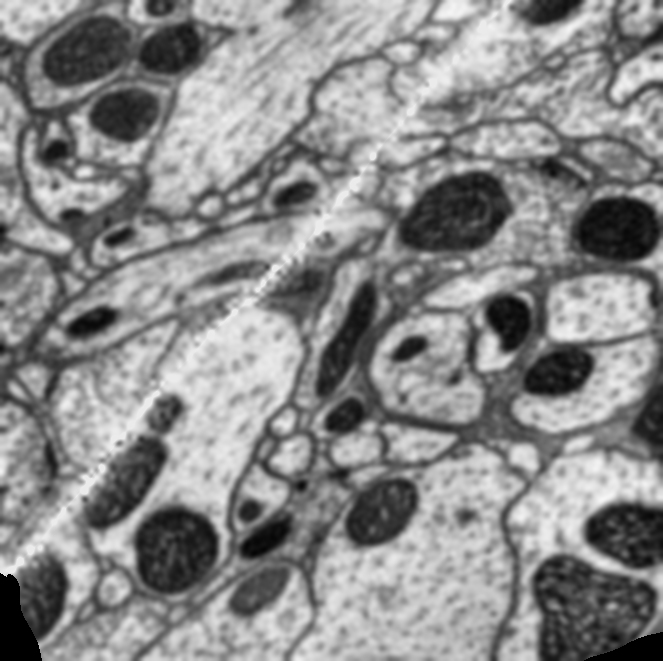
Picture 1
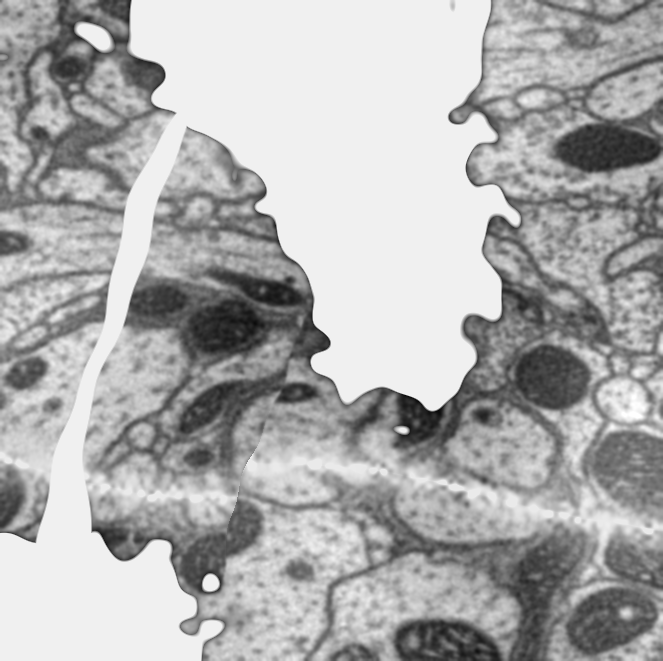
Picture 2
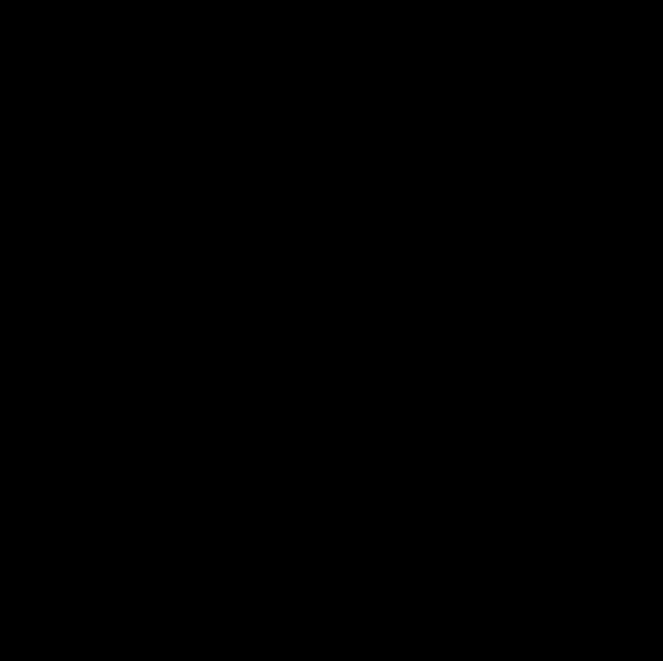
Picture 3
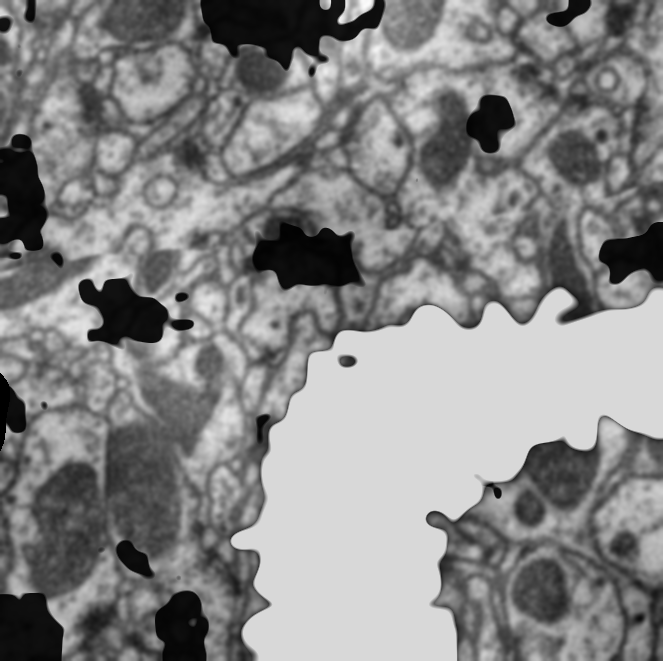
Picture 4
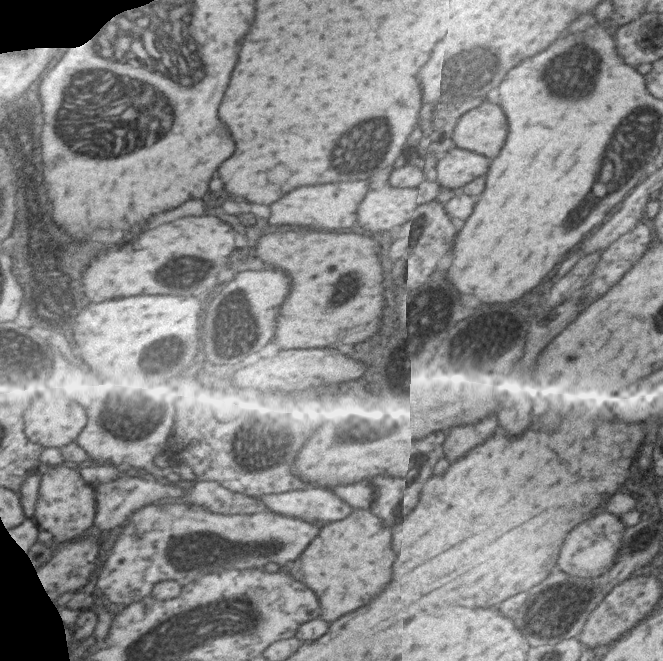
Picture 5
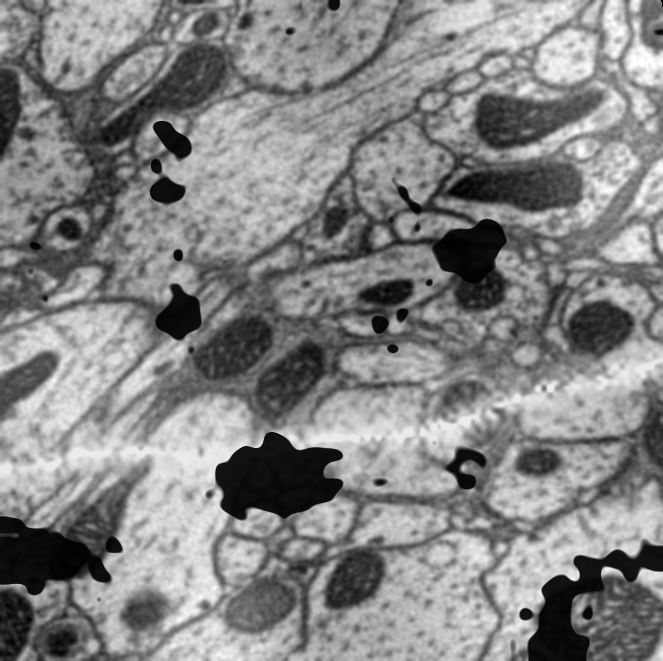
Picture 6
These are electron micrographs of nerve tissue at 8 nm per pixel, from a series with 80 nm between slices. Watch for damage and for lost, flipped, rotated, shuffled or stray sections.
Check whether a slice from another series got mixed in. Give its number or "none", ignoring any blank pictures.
4

